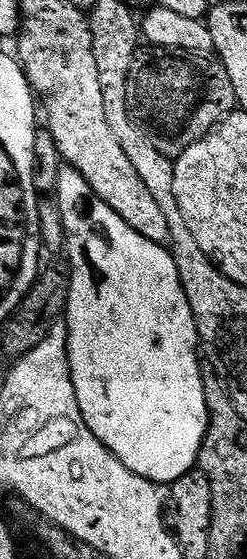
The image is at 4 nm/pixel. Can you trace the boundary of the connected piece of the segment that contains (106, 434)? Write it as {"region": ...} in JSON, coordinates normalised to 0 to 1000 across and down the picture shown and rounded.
{"region":[[[251,295],[239,308],[239,322],[223,342],[223,367],[235,379],[247,381],[255,408],[263,410],[259,445],[279,447],[279,476],[271,474],[279,538],[255,564],[255,576],[279,592],[271,639],[328,750],[344,753],[360,771],[518,841],[591,855],[599,862],[692,866],[794,835],[798,818],[814,807],[822,780],[830,778],[830,760],[846,757],[838,723],[814,710],[814,665],[822,655],[810,646],[802,646],[806,649],[781,648],[781,642],[806,637],[798,581],[789,580],[789,565],[773,558],[773,544],[757,544],[741,508],[725,501],[725,479],[709,479],[696,453],[668,440],[648,440],[579,422],[563,422],[563,415],[547,415],[530,408],[530,401],[514,401],[514,394],[498,394],[498,386],[470,383],[429,361],[401,358],[401,351],[385,351],[368,333],[336,322],[312,304],[296,304],[283,297]]]}

